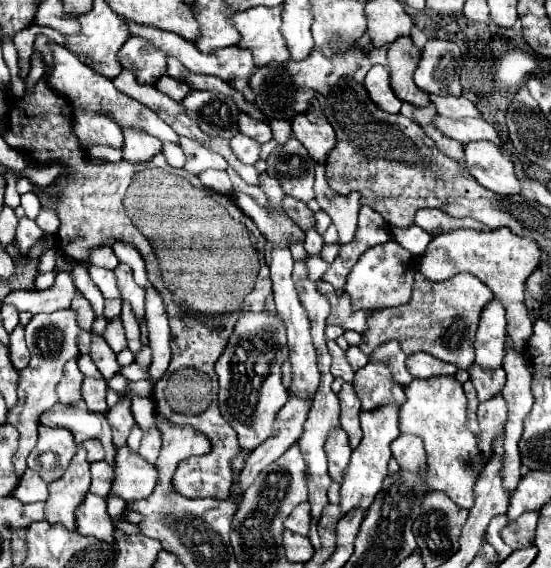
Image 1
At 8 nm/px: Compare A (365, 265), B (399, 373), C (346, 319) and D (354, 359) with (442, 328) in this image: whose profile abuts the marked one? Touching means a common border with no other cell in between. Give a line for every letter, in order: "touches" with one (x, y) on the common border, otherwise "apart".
A: touches (403, 303)
B: touches (389, 341)
C: touches (366, 323)
D: touches (362, 352)

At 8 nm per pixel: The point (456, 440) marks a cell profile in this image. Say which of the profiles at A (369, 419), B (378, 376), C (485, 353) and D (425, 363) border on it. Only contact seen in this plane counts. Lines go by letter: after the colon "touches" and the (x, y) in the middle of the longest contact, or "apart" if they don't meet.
A: touches (398, 421)
B: touches (405, 395)
C: apart
D: touches (434, 375)

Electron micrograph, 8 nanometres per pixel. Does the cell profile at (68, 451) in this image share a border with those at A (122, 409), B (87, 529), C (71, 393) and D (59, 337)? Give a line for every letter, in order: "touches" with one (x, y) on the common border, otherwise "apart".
A: apart
B: apart
C: apart
D: touches (34, 446)

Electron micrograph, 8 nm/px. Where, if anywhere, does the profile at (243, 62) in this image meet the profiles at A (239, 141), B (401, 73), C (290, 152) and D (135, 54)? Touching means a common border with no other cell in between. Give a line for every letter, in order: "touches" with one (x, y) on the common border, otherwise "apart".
A: apart
B: apart
C: apart
D: touches (151, 42)

